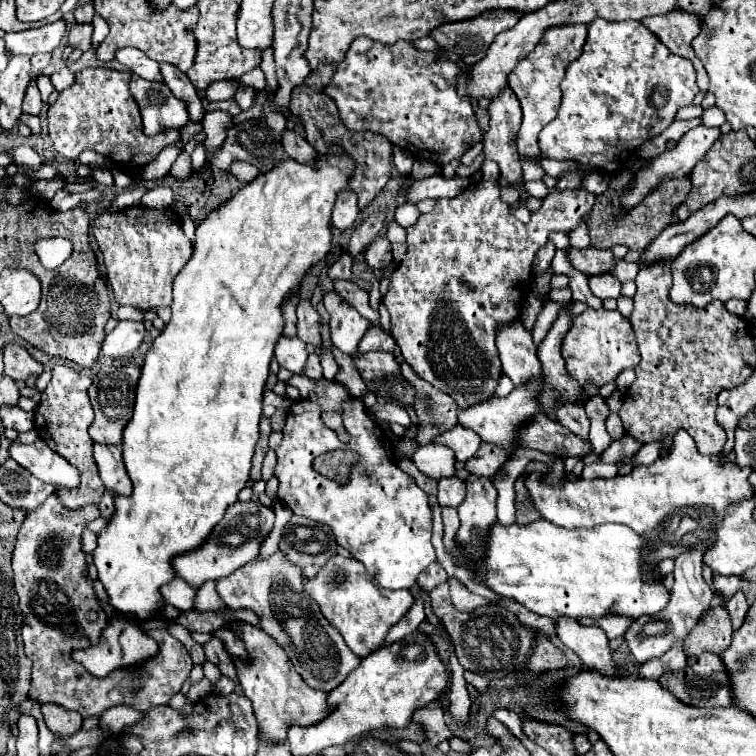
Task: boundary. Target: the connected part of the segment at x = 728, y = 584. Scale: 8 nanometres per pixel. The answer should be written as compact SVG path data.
M713 573L713 583L711 583L711 589L717 591L725 601L729 601L739 589L741 589L741 579L739 577L723 577L719 573Z

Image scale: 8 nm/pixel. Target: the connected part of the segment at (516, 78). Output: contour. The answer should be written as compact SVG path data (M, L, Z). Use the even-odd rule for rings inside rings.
M575 23L575 25L555 25L549 27L543 33L543 39L535 45L535 49L519 61L519 65L509 75L509 87L517 95L521 107L523 107L523 123L517 133L517 149L521 155L537 155L539 153L539 133L541 129L557 117L557 109L561 103L561 81L565 77L567 65L579 57L581 47L585 43L587 25Z

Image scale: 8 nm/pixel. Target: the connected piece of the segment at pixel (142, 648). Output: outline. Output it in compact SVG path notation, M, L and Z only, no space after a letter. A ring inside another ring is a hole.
M111 617L103 639L99 645L89 647L89 649L81 649L73 653L73 659L77 663L81 663L89 673L95 673L95 677L105 677L109 675L113 669L119 667L131 667L131 665L139 665L139 661L145 661L147 657L153 657L153 653L157 653L157 643L155 639L147 637L143 631L139 631L137 623L121 619L121 617Z

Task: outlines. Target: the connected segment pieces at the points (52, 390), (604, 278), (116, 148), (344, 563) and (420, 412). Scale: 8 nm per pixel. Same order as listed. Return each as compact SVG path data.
M57 365L57 367L53 367L51 373L53 373L53 377L51 377L47 389L43 391L41 401L35 409L35 431L39 433L41 439L47 441L47 445L51 445L53 451L57 451L61 457L65 457L71 465L75 465L81 471L81 487L73 489L73 491L61 489L59 491L61 501L67 507L81 507L87 503L99 505L105 489L99 479L97 465L93 461L93 441L87 433L87 429L93 423L93 409L91 409L91 403L87 397L91 379L67 365Z
M611 273L589 277L589 287L591 287L591 293L597 295L599 299L607 299L607 297L617 299L621 295L621 281Z
M83 69L75 73L75 83L59 93L59 99L49 107L49 137L55 151L71 161L79 157L81 151L91 149L109 161L113 161L123 171L137 169L155 159L155 155L179 137L179 131L163 133L163 137L143 137L143 125L139 117L139 107L131 101L129 93L131 75L127 71L115 69Z
M343 555L331 557L321 571L305 583L305 591L319 603L323 617L343 635L347 647L359 657L367 657L381 647L389 629L409 611L415 601L407 589L389 591L377 587L367 569L363 569L363 563Z
M401 363L401 375L415 387L413 411L417 421L417 443L429 445L437 435L457 425L457 405L447 393L439 393L433 385L427 385L427 381L419 381L407 363Z

